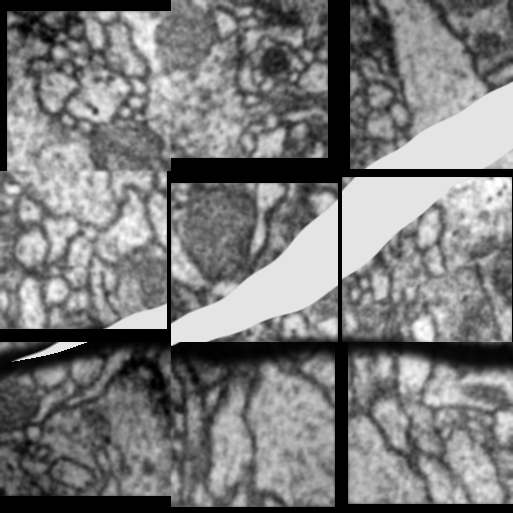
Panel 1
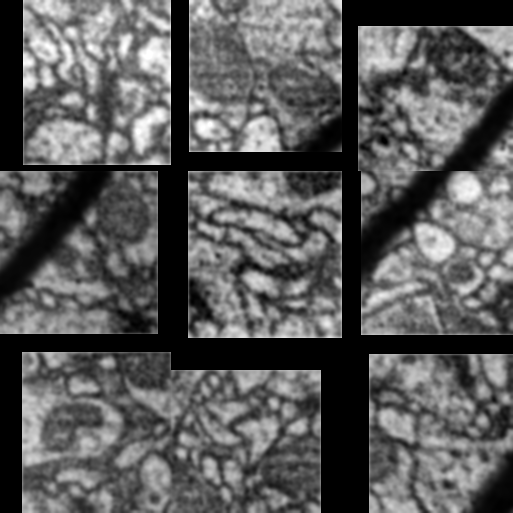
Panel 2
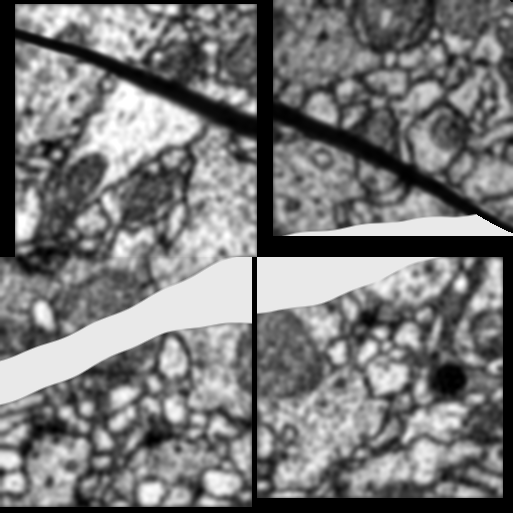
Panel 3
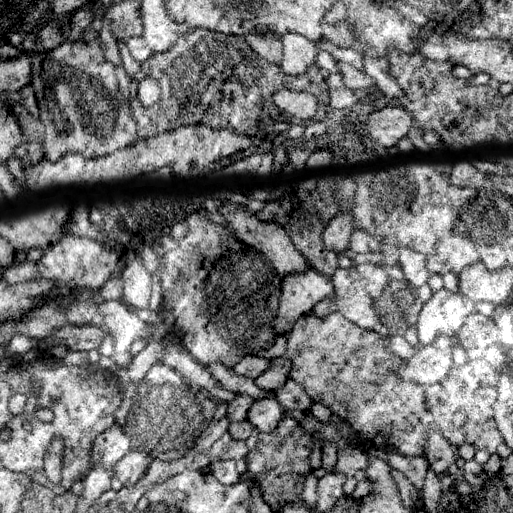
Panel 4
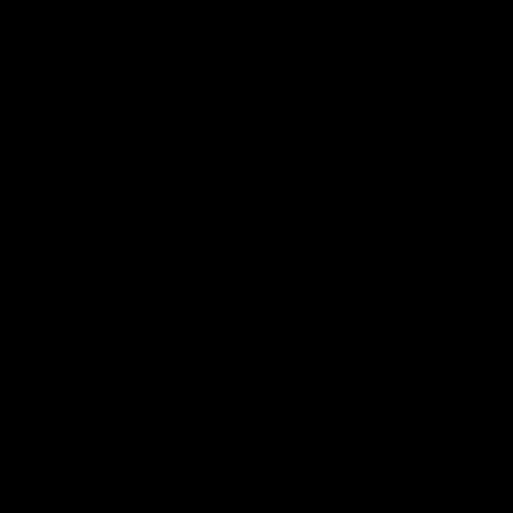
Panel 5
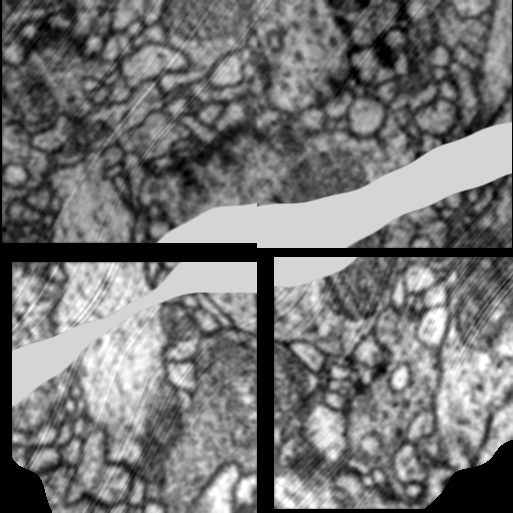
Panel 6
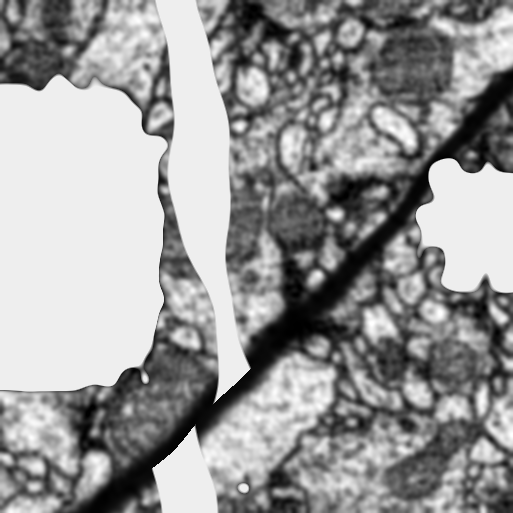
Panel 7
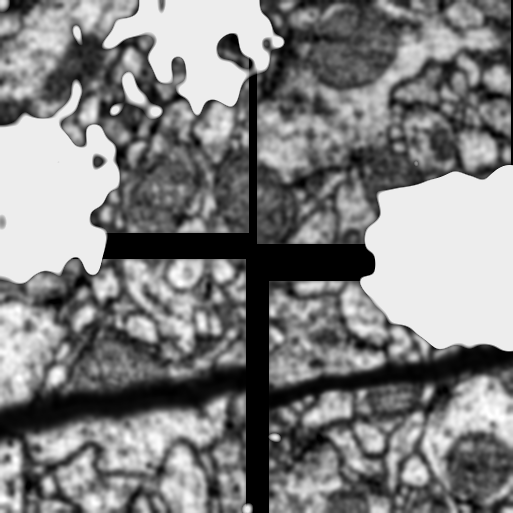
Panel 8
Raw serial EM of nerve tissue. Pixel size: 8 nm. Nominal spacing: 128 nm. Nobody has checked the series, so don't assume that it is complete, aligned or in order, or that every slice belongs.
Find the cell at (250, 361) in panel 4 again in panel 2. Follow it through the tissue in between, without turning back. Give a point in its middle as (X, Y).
(277, 500)

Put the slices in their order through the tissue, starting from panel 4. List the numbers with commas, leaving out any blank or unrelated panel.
4, 1, 8, 7, 6, 3, 2

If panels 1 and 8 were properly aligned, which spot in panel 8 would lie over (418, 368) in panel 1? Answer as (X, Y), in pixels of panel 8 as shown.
(55, 387)

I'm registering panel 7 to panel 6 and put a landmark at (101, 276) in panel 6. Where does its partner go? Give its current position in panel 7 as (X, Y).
(298, 401)

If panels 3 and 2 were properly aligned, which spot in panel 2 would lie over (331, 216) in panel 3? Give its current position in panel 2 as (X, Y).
(492, 450)

